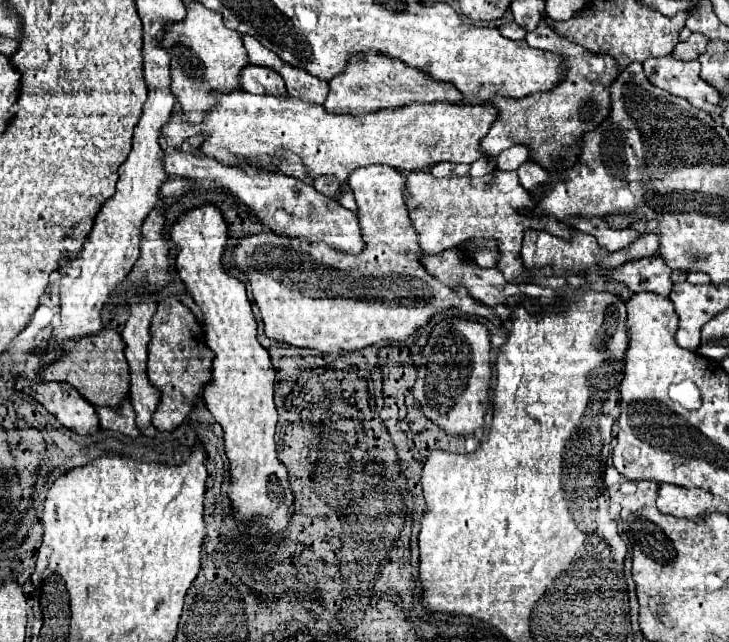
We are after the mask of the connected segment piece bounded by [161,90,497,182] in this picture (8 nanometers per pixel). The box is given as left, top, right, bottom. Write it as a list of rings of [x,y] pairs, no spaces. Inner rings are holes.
[[[237,90],[237,92],[231,92],[231,94],[217,94],[217,106],[213,108],[213,112],[207,114],[207,118],[205,118],[201,124],[193,126],[193,124],[183,122],[181,118],[183,118],[183,112],[173,114],[171,120],[165,124],[165,128],[161,130],[163,136],[165,136],[177,150],[183,148],[183,144],[185,144],[185,140],[187,140],[189,136],[201,132],[201,134],[205,134],[205,140],[203,140],[203,144],[201,144],[199,150],[201,150],[205,156],[211,156],[211,158],[215,158],[215,160],[219,160],[219,162],[223,162],[223,164],[245,164],[245,158],[249,158],[249,156],[263,156],[263,154],[275,154],[275,152],[279,152],[279,150],[291,150],[293,154],[297,154],[297,156],[303,160],[303,164],[305,164],[307,170],[309,170],[309,178],[311,178],[311,180],[315,180],[317,176],[333,176],[333,178],[345,182],[345,180],[351,176],[353,170],[363,168],[363,166],[371,166],[371,164],[387,164],[387,166],[393,166],[395,170],[401,170],[401,172],[423,170],[425,166],[433,166],[433,164],[437,164],[437,162],[455,162],[455,164],[465,162],[465,164],[471,164],[471,162],[475,162],[475,160],[487,156],[487,154],[479,148],[479,142],[485,138],[487,130],[489,130],[489,128],[493,126],[493,122],[497,120],[497,108],[495,108],[495,106],[491,108],[489,104],[473,104],[473,106],[471,106],[471,104],[463,104],[463,106],[453,106],[453,104],[421,104],[421,106],[413,106],[413,108],[397,108],[397,112],[373,112],[373,114],[369,114],[369,116],[337,116],[337,114],[329,114],[323,106],[305,104],[303,100],[297,100],[295,96],[283,96],[283,98],[279,98],[279,96],[255,96],[255,94],[249,94],[249,92],[245,92],[245,90]]]

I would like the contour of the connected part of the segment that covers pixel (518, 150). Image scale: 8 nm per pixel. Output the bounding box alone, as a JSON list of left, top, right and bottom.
[497,144,529,172]

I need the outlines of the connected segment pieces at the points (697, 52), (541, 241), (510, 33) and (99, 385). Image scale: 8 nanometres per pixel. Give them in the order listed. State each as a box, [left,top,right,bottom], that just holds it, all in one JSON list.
[[671,34,709,62],[523,230,659,270],[499,22,527,40],[39,330,129,408]]

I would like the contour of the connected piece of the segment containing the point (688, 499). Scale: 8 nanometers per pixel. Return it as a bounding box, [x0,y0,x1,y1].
[657,482,709,522]

